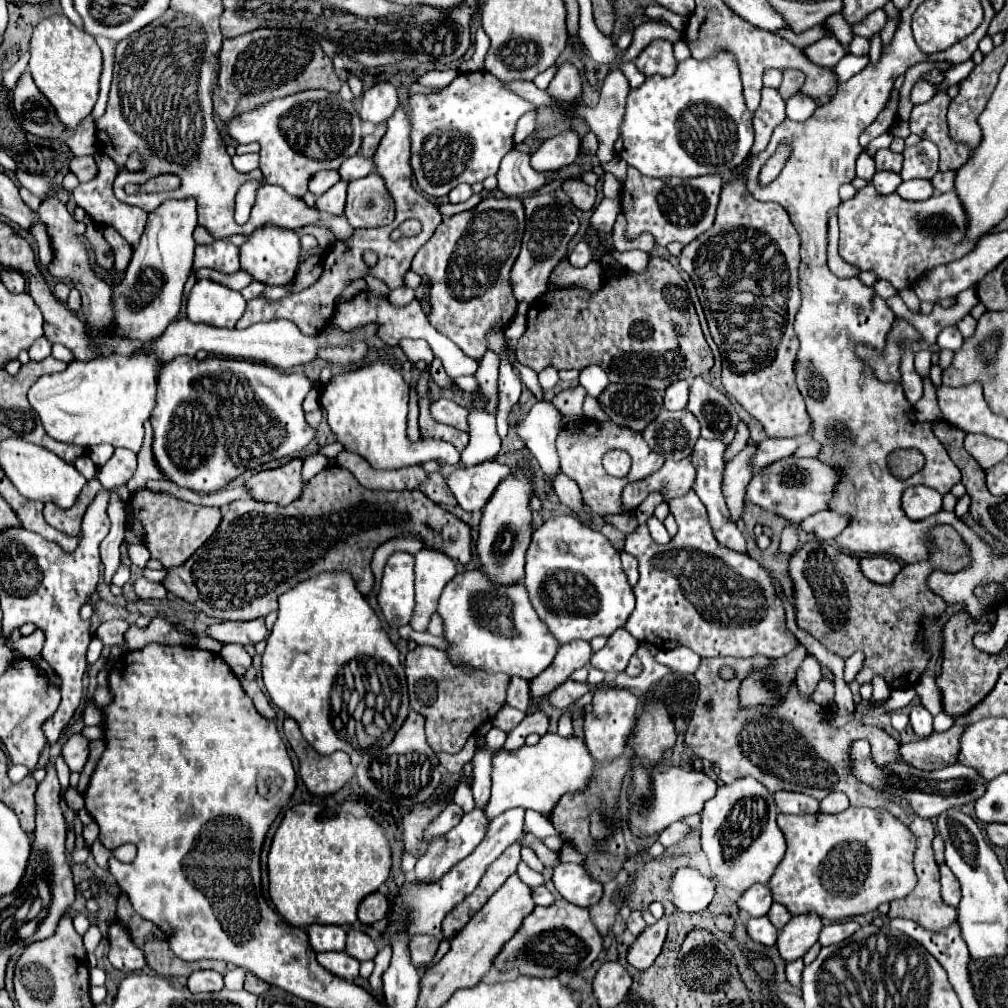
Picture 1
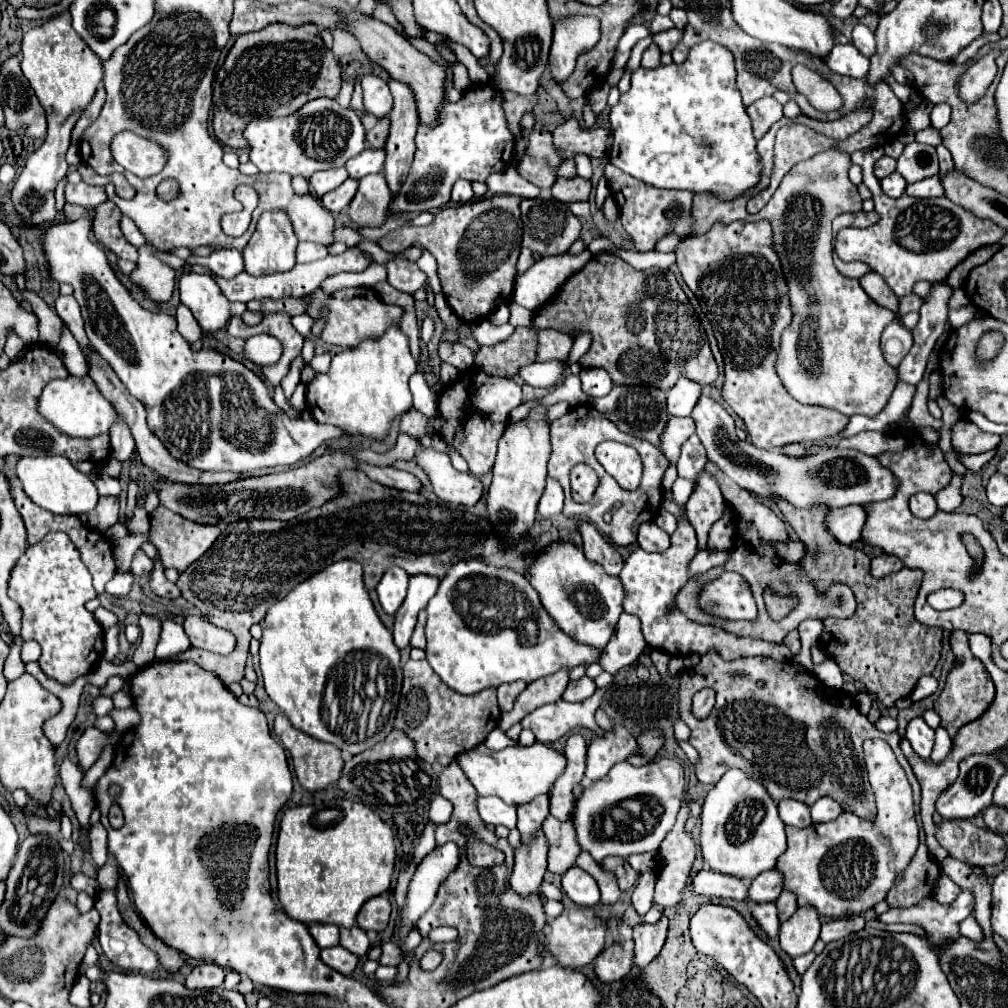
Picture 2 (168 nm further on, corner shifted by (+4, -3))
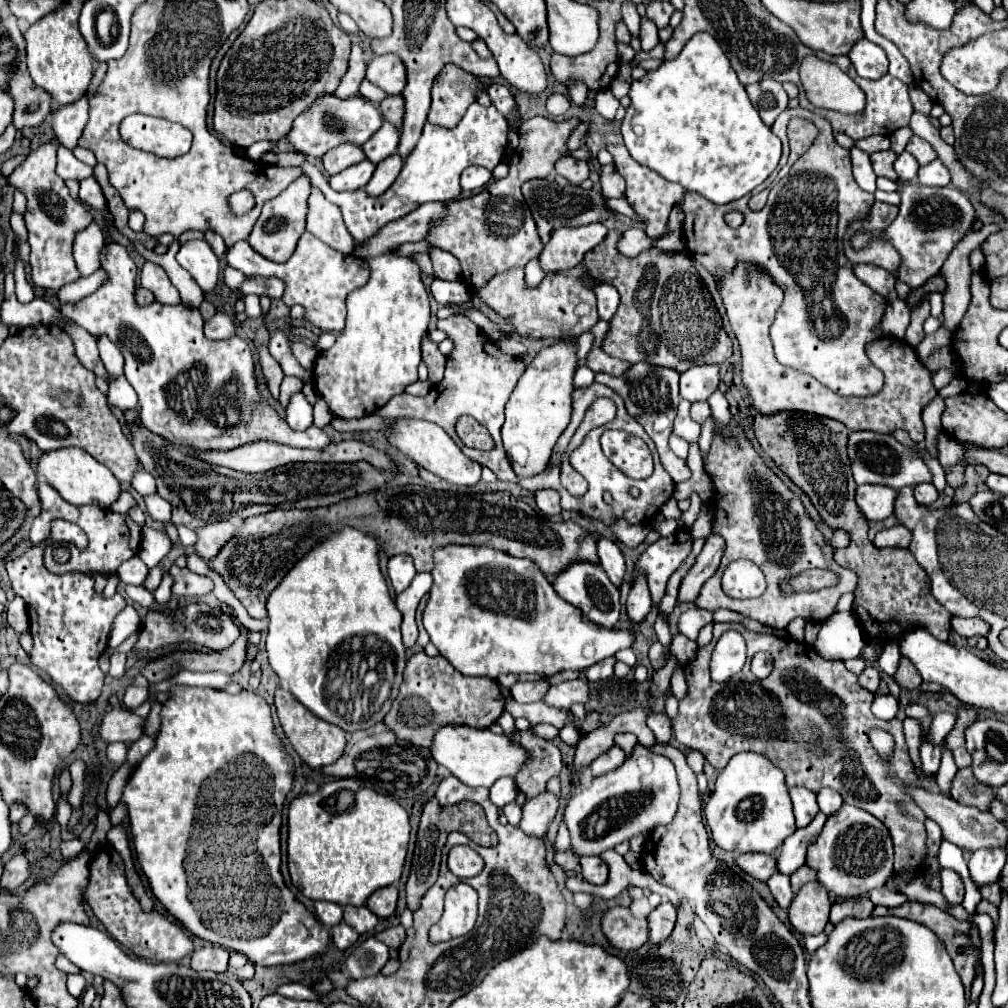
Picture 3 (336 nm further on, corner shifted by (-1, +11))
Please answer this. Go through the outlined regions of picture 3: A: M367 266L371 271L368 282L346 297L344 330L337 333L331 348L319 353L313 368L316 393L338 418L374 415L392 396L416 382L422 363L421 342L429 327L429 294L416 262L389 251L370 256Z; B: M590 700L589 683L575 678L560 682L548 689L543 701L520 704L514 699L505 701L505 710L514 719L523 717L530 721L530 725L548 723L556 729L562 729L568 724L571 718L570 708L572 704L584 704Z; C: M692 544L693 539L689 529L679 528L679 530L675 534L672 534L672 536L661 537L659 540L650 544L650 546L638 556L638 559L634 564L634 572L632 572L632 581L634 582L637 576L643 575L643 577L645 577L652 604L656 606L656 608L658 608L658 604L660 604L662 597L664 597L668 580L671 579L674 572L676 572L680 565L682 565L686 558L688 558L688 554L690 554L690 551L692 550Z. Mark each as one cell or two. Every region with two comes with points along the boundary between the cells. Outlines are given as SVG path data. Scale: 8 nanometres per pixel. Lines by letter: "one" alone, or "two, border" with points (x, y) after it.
A: one
B: two, border (543, 702), (556, 708), (569, 712)
C: one

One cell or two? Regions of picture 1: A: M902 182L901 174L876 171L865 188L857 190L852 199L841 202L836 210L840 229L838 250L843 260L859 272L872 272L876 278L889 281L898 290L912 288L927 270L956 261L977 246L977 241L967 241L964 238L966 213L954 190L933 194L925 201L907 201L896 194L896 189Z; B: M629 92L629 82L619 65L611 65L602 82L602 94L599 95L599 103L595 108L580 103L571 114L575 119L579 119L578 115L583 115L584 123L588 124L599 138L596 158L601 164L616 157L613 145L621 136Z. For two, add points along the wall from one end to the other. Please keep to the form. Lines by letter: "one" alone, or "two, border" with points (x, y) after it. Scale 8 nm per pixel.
A: two, border (868, 183), (881, 194), (895, 193)
B: one

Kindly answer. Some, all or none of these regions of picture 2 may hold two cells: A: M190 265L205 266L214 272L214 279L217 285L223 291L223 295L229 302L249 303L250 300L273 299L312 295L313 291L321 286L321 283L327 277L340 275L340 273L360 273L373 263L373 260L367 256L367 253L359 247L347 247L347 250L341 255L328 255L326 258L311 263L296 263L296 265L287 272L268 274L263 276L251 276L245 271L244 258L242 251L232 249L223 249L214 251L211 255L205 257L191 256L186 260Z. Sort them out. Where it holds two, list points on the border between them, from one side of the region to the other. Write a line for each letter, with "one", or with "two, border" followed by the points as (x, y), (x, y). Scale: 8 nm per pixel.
A: two, border (244, 271), (228, 279), (214, 276)

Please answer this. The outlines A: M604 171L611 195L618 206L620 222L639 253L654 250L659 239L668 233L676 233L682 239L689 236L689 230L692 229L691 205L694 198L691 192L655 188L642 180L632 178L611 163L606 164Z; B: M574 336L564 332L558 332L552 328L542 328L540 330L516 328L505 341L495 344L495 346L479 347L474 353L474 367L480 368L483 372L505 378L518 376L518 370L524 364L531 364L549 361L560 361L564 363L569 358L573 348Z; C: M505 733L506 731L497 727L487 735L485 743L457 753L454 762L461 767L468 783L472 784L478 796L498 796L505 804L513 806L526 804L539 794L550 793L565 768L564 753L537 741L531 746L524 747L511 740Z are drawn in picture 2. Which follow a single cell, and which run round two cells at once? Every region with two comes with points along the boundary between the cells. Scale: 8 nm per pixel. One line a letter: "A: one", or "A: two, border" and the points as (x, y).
A: one
B: two, border (536, 330), (536, 345), (535, 360)
C: two, border (485, 743), (492, 750), (517, 744)

